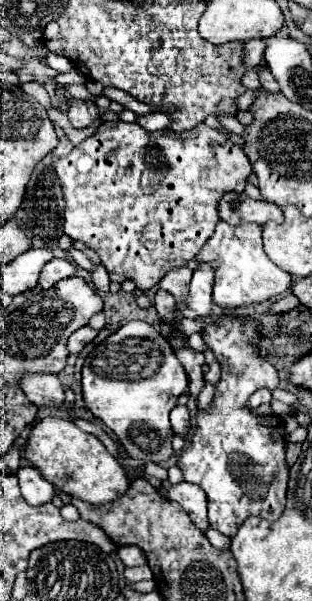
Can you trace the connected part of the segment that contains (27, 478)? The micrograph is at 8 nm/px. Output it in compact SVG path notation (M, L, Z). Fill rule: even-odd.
M23 467L23 469L19 469L17 477L19 477L21 493L23 493L23 497L25 497L25 501L29 505L37 507L37 505L45 505L45 503L51 503L53 501L55 487L49 481L41 479L37 469Z

